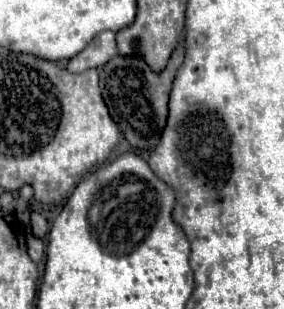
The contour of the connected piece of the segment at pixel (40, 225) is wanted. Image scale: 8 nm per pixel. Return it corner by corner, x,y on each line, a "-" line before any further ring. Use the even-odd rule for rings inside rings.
36,211
30,213
30,227
32,227
36,237
44,237
48,233
48,221
40,213
36,213

